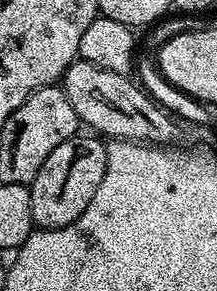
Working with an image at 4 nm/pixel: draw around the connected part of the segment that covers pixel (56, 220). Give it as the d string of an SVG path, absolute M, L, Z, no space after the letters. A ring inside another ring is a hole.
M79 133L64 141L64 145L56 145L56 149L48 153L48 161L44 161L40 173L36 173L34 182L29 184L35 224L42 229L72 225L72 221L88 209L88 201L96 197L96 189L100 189L100 181L104 181L105 168L106 143L93 134Z

